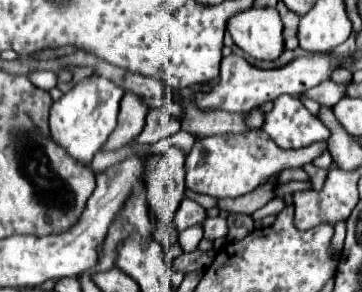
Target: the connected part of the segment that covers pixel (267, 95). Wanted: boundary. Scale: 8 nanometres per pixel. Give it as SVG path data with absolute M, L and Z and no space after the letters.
M230 54L222 58L220 64L220 82L212 88L210 94L198 94L196 104L202 110L226 110L226 112L248 112L264 102L276 100L282 94L300 96L306 90L314 88L318 82L324 82L330 78L332 70L340 64L332 56L310 56L310 58L296 58L284 68L276 70L260 70L252 64L248 64L242 56Z

